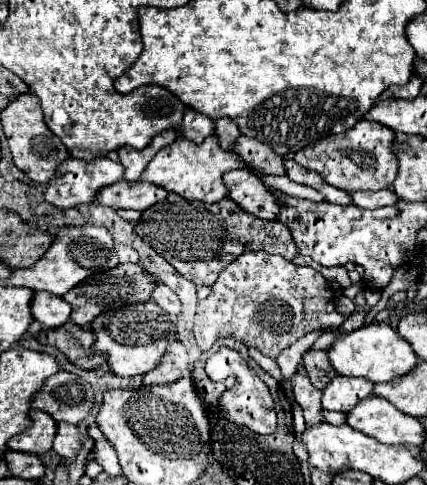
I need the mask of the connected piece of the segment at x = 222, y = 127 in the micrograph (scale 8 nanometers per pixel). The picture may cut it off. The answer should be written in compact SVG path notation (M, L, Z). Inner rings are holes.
M223 117L223 119L217 121L215 135L219 137L219 143L221 143L223 149L231 149L233 143L235 143L235 139L241 135L241 131L239 131L239 127L237 127L237 123L233 119Z

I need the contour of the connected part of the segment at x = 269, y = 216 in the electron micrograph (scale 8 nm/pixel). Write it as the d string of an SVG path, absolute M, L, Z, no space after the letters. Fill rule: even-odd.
M235 169L223 175L233 201L237 201L243 211L255 213L255 217L273 221L281 211L281 201L263 185L263 181L249 169Z

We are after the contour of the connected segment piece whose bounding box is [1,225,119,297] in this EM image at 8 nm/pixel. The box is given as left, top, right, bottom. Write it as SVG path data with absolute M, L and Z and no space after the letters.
M83 225L83 227L63 227L55 233L55 243L49 247L47 255L29 269L15 269L9 279L3 279L3 285L29 287L33 291L49 291L53 295L65 295L83 279L117 267L119 257L115 251L115 241L105 227Z

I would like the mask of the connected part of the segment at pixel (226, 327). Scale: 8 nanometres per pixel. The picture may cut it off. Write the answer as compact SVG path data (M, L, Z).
M247 251L219 273L211 295L197 305L193 335L203 351L225 335L233 335L249 347L257 347L271 359L311 331L337 329L347 315L336 309L334 294L321 273L295 265L279 255Z

